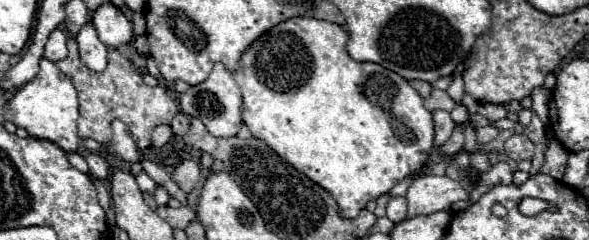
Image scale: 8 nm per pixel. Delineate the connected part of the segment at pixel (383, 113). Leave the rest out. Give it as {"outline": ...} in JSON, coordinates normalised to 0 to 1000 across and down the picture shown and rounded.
{"outline":[[[497,71],[497,79],[487,79],[474,104],[467,104],[453,138],[447,138],[413,221],[413,238],[406,254],[406,288],[396,304],[396,321],[399,321],[399,338],[402,338],[402,354],[409,363],[409,388],[413,388],[413,438],[409,438],[413,513],[423,529],[430,571],[450,588],[477,663],[484,663],[504,713],[521,729],[531,763],[542,763],[548,788],[562,796],[562,813],[569,821],[569,838],[576,854],[576,888],[586,913],[599,913],[599,904],[610,896],[613,871],[620,871],[623,838],[640,829],[650,804],[660,804],[667,788],[667,771],[677,763],[688,729],[705,721],[718,696],[718,679],[725,663],[725,638],[735,613],[735,496],[732,496],[732,471],[718,446],[718,413],[711,404],[711,388],[681,313],[674,313],[667,296],[657,296],[654,279],[647,279],[640,263],[606,263],[606,254],[599,254],[593,238],[589,204],[586,204],[589,163],[593,163],[589,129],[579,121],[569,96],[542,88],[542,79],[531,79],[531,71]]]}

